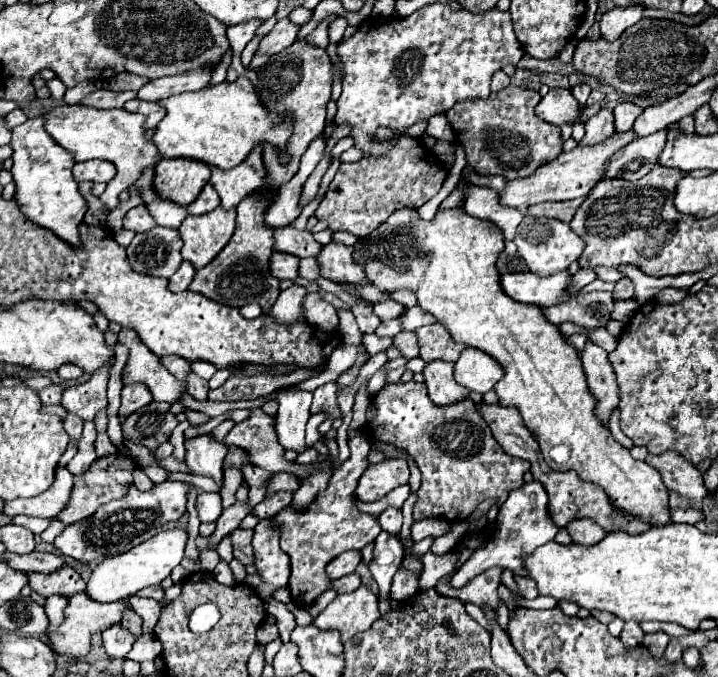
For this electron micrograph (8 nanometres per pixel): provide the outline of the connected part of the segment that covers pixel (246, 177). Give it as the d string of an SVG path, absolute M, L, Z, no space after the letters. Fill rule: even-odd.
M254 148L242 166L226 170L226 174L222 174L222 170L212 170L210 184L218 190L222 208L230 210L236 208L246 196L260 194L264 190L264 178L266 166L262 162L262 148Z

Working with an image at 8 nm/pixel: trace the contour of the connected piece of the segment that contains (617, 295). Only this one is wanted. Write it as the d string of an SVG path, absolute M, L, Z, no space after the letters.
M624 278L624 280L616 282L616 288L612 292L612 298L614 298L614 302L634 300L634 284L630 282L630 278Z

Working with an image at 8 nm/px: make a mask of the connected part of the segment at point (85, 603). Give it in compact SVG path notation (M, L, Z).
M78 592L72 596L72 600L68 602L68 606L64 608L64 620L62 624L48 632L46 630L46 636L48 636L48 642L50 642L50 648L56 652L56 654L68 654L72 658L84 658L88 652L90 652L90 638L92 634L96 632L102 632L106 630L106 626L110 626L110 622L120 622L122 618L122 606L126 606L124 602L110 602L110 604L102 604L102 602L90 602L90 598L86 598L86 592Z

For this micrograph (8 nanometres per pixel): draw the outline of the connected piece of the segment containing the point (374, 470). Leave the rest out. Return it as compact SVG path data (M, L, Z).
M400 458L384 460L364 470L354 494L362 502L374 502L384 498L390 490L402 484L408 484L408 478L410 478L410 470L406 460L400 460Z

